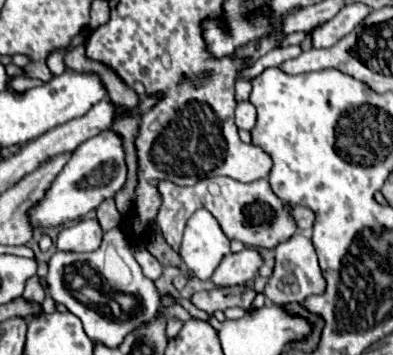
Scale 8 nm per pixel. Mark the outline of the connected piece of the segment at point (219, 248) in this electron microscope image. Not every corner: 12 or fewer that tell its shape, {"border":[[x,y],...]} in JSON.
{"border":[[196,210],[180,256],[206,280],[230,252],[230,240],[208,210]]}

